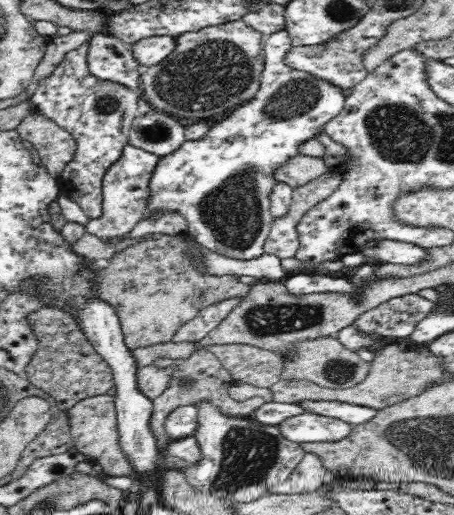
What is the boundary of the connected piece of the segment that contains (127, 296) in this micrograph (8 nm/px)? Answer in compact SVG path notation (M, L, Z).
M180 233L172 236L168 234L154 234L153 236L144 238L144 241L140 241L136 245L126 247L126 249L114 255L112 259L105 262L103 266L99 267L96 273L92 273L94 274L94 277L92 278L96 278L97 280L97 295L99 296L99 299L105 301L108 305L111 305L115 309L124 333L124 342L126 342L126 346L128 346L131 350L138 349L138 347L150 347L151 345L156 345L158 343L168 343L173 339L177 329L182 327L185 323L188 323L189 320L194 319L202 308L214 305L215 303L224 301L225 299L246 297L250 286L242 283L242 281L239 281L238 276L230 274L212 275L211 273L205 273L205 271L203 271L201 261L199 261L198 258L194 258L194 254L190 254L190 251L196 247L197 240L188 233Z

